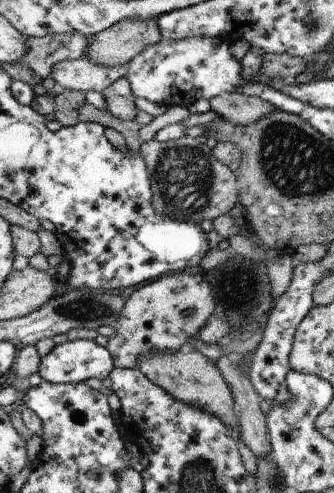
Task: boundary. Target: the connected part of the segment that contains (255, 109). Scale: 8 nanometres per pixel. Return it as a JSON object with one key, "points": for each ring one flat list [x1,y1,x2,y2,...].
{"points":[[236,92,222,93,210,100,217,117,236,125,255,123,277,109,272,103,257,96,239,96]]}

